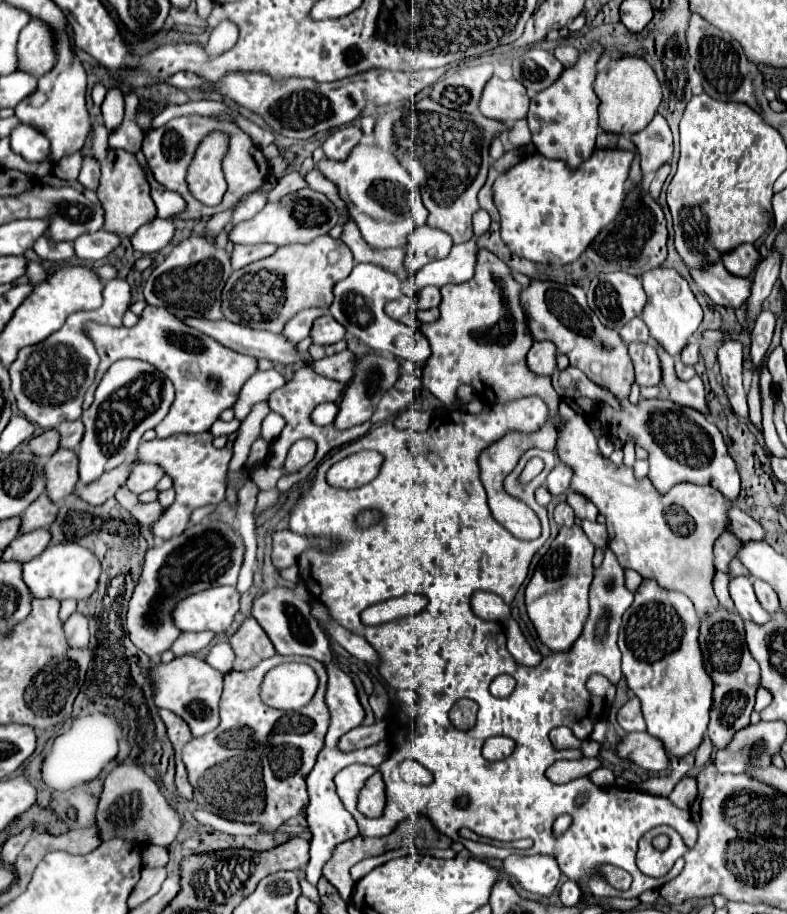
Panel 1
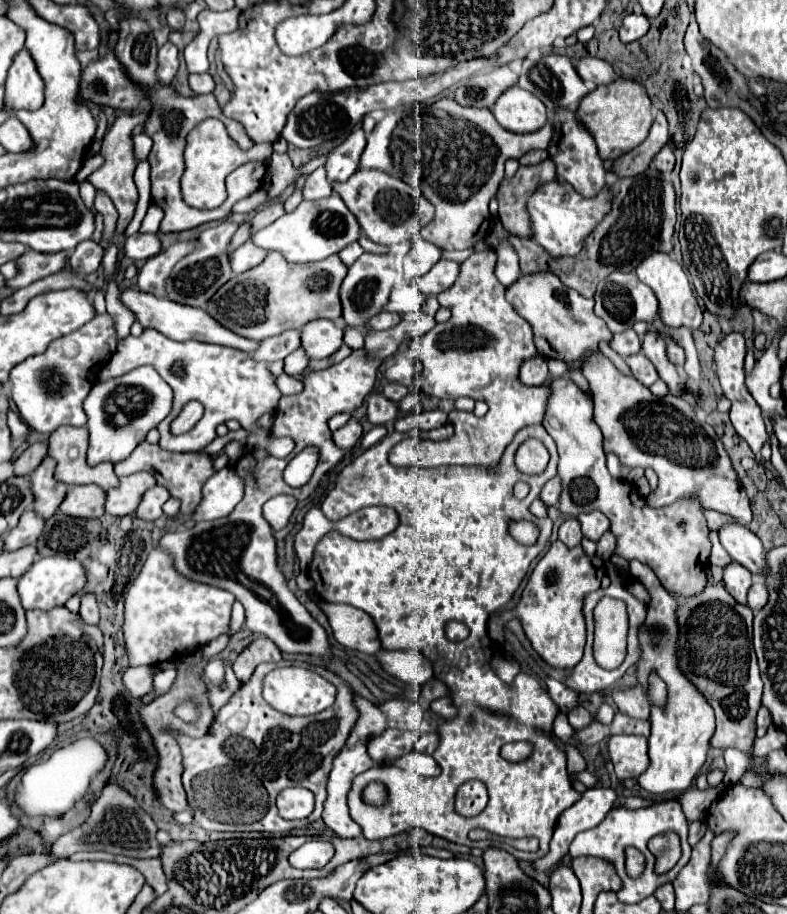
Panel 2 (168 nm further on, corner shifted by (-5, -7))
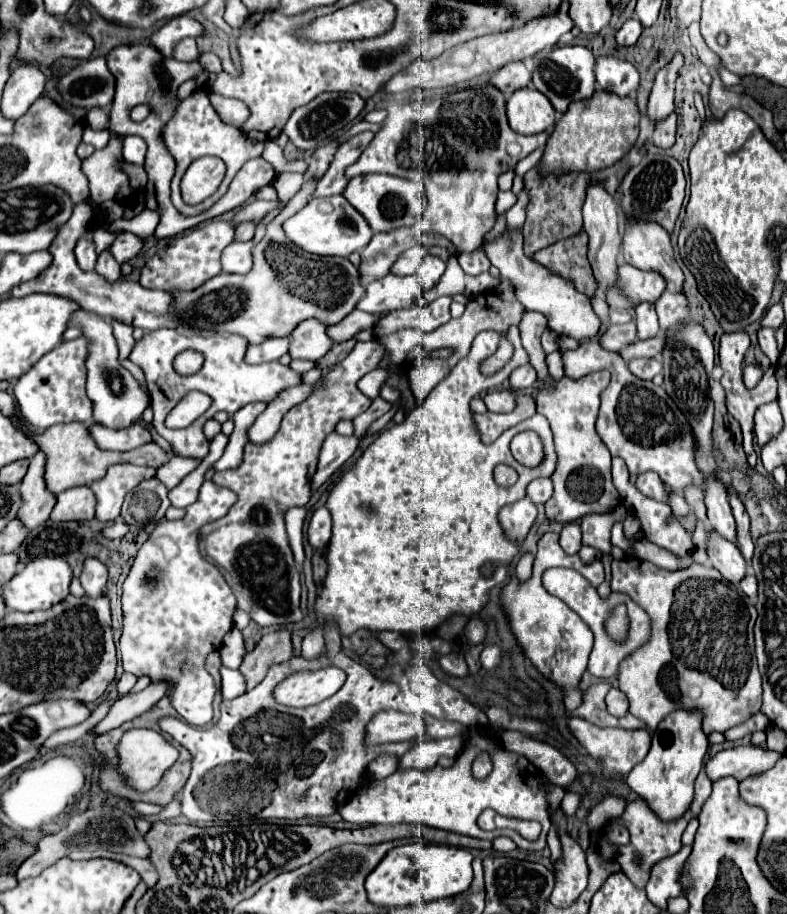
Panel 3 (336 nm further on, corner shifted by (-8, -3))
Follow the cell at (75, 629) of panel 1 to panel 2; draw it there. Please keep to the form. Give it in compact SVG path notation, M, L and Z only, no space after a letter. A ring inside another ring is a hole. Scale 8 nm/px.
M85 593L81 597L81 611L79 611L83 623L87 625L97 625L99 623L99 609L95 603L95 597L91 593Z

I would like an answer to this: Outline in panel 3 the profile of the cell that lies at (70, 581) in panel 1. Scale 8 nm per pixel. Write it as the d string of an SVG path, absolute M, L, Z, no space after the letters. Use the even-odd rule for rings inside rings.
M38 557L28 561L6 585L2 585L4 603L12 611L38 611L60 603L68 595L68 585L72 581L72 569L62 557Z

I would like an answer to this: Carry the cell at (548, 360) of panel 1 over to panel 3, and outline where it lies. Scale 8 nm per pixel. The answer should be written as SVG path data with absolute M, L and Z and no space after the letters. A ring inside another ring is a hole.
M522 365L522 367L518 367L518 369L512 371L512 375L510 375L510 387L514 391L522 391L522 389L532 387L536 383L536 379L538 377L536 377L534 367L532 365Z

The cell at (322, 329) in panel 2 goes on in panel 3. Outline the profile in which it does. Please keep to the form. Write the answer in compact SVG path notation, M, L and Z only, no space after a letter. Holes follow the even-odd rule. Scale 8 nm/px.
M306 319L290 333L288 355L292 359L318 361L330 351L330 347L332 339L326 335L326 325L316 319Z

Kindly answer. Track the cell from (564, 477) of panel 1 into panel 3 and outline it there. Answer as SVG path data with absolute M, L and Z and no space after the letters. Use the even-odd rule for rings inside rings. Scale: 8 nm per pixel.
M534 479L526 487L526 497L530 497L536 505L546 503L552 497L552 481L550 479Z

